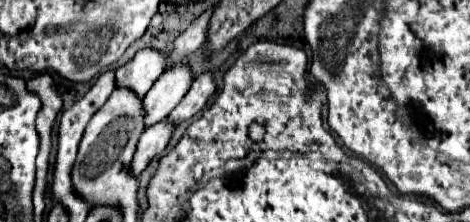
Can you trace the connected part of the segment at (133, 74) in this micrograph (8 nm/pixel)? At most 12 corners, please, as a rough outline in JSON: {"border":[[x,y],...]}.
{"border":[[141,50],[115,70],[115,88],[145,98],[163,72],[165,54]]}

